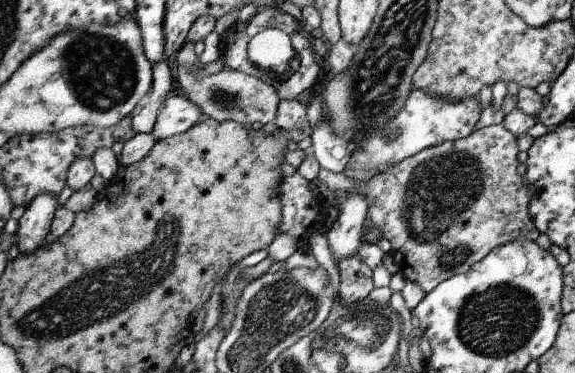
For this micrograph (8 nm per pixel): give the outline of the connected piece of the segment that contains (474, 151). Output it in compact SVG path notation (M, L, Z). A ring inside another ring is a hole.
M500 122L475 130L466 138L425 148L361 184L343 172L332 172L325 168L320 168L317 179L332 192L359 192L367 198L368 218L381 230L382 237L391 243L389 254L397 271L405 280L417 283L425 293L429 293L442 281L467 273L474 263L497 246L521 238L535 242L539 237L540 233L528 212L535 191L517 173L520 164L517 160L517 138Z

